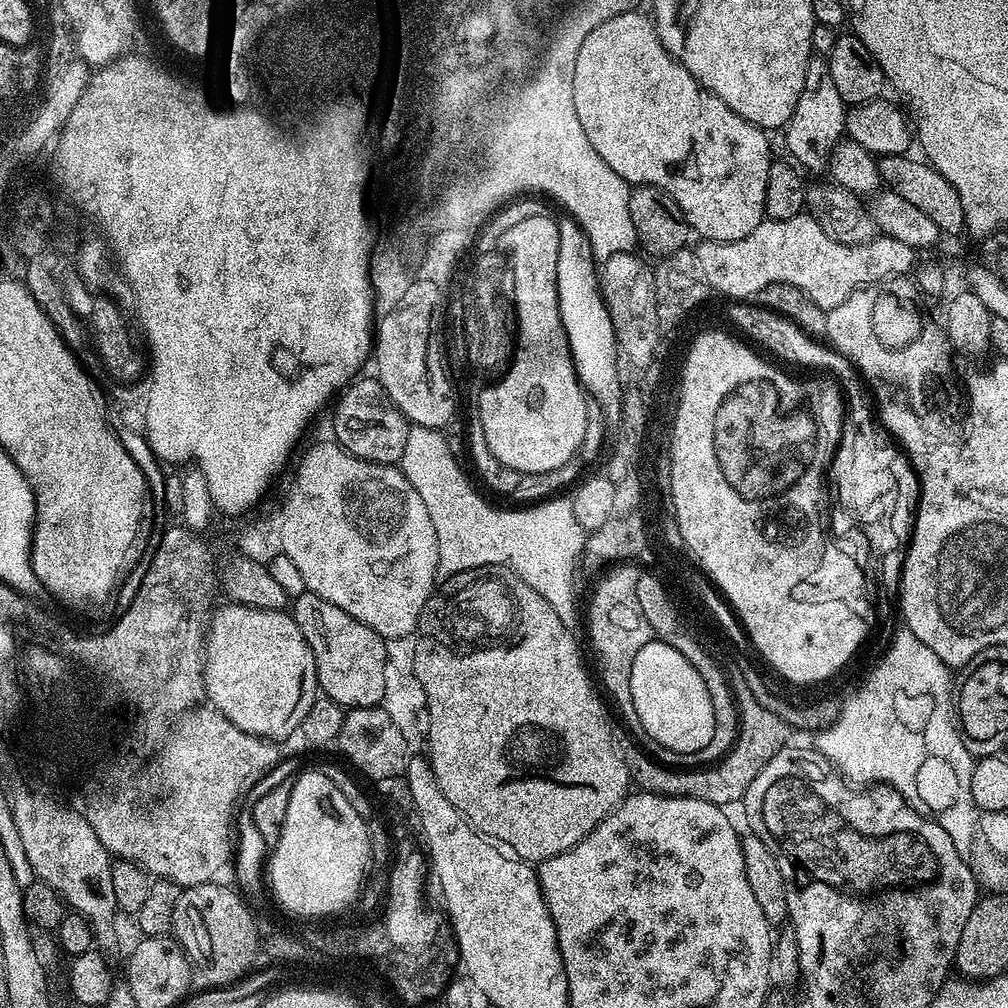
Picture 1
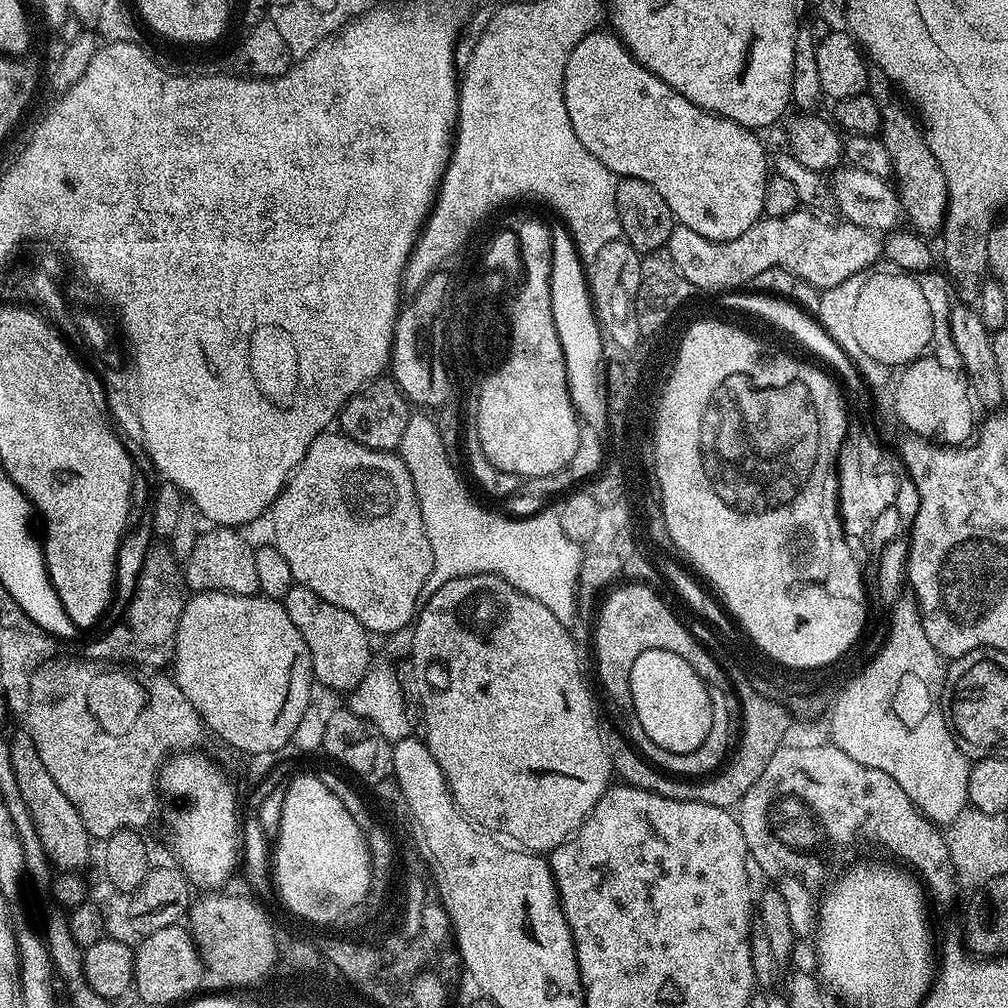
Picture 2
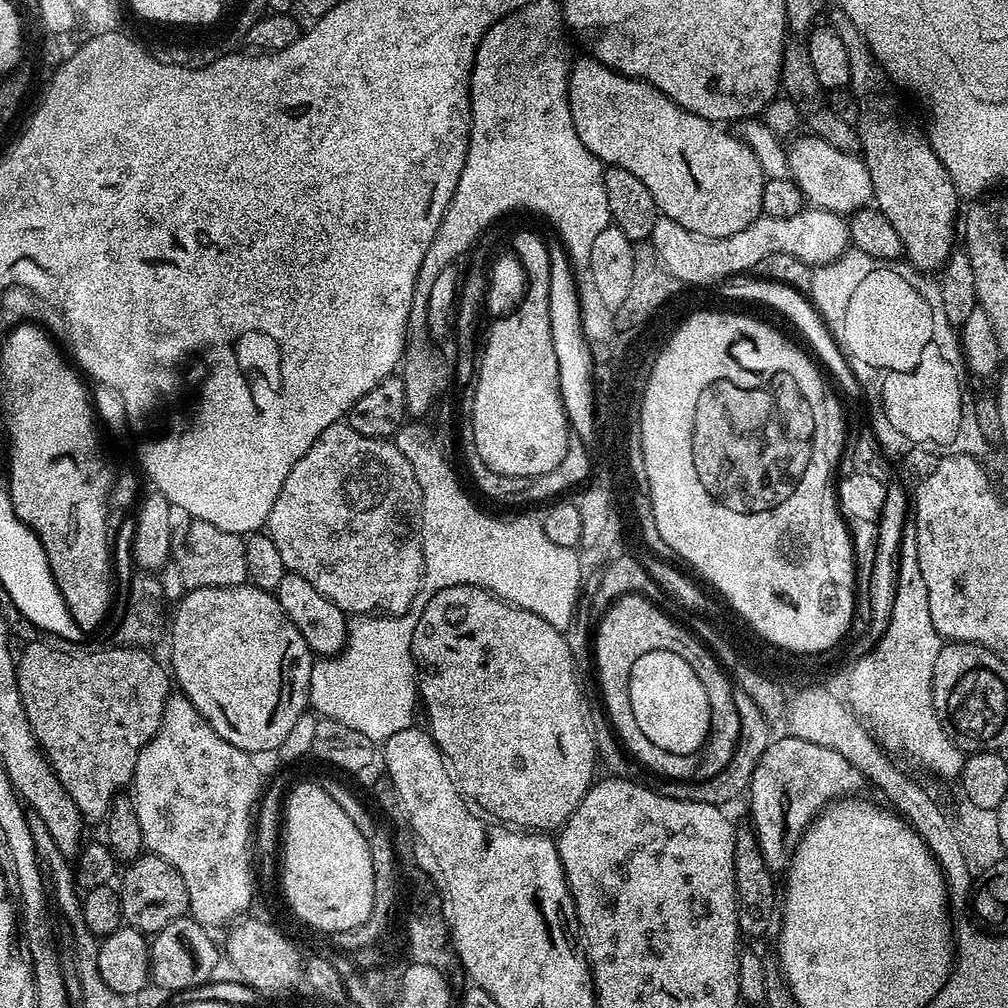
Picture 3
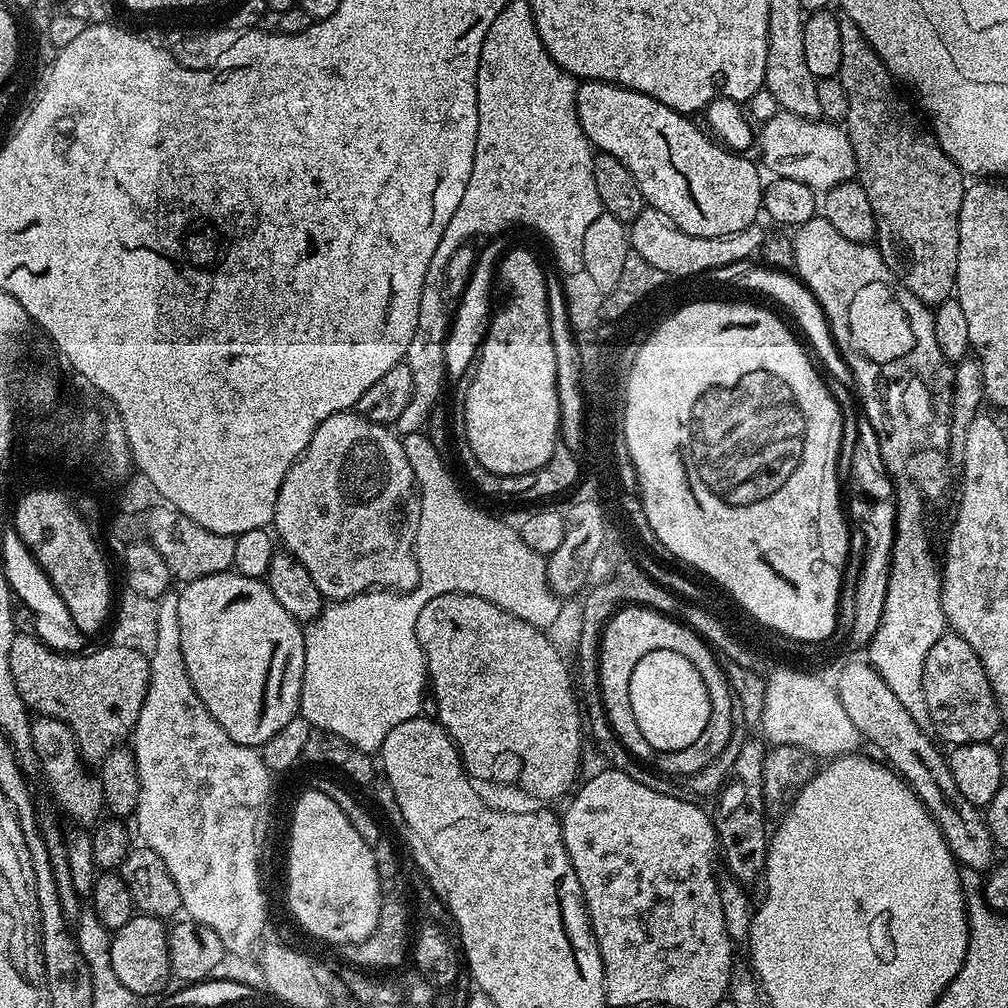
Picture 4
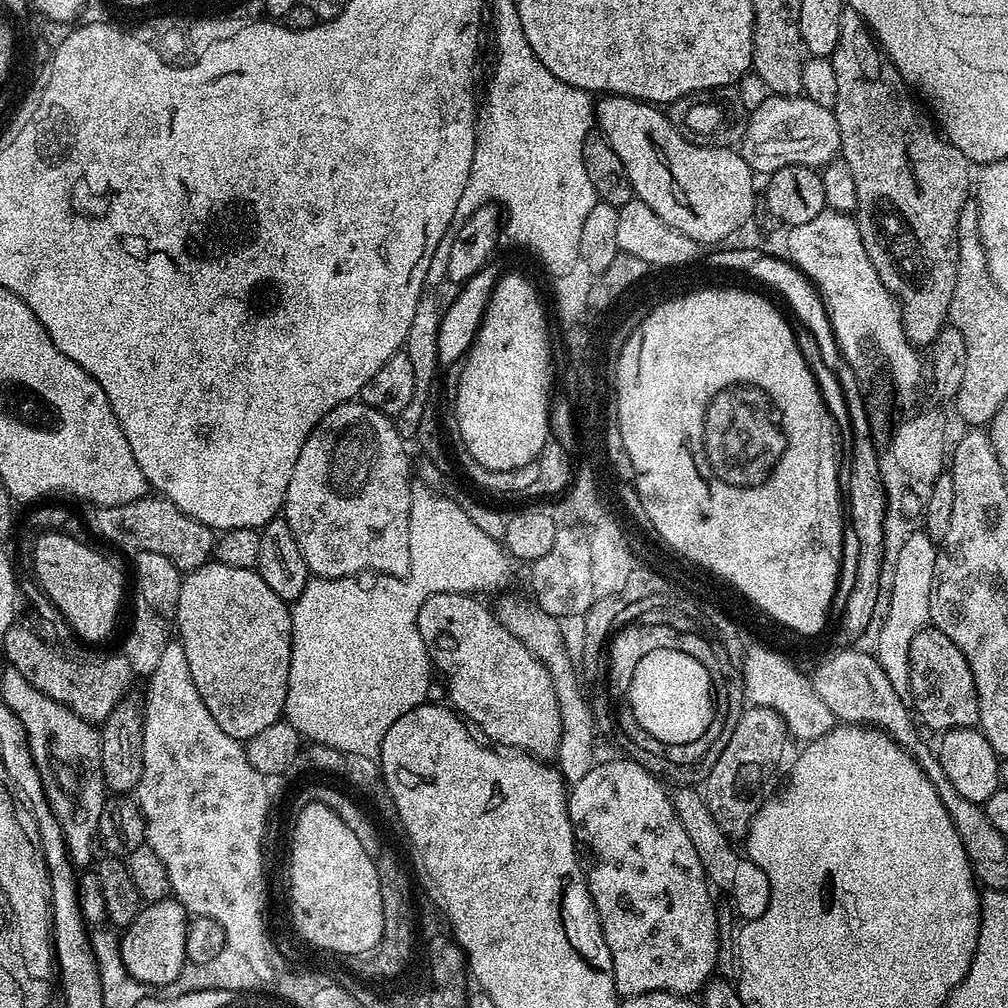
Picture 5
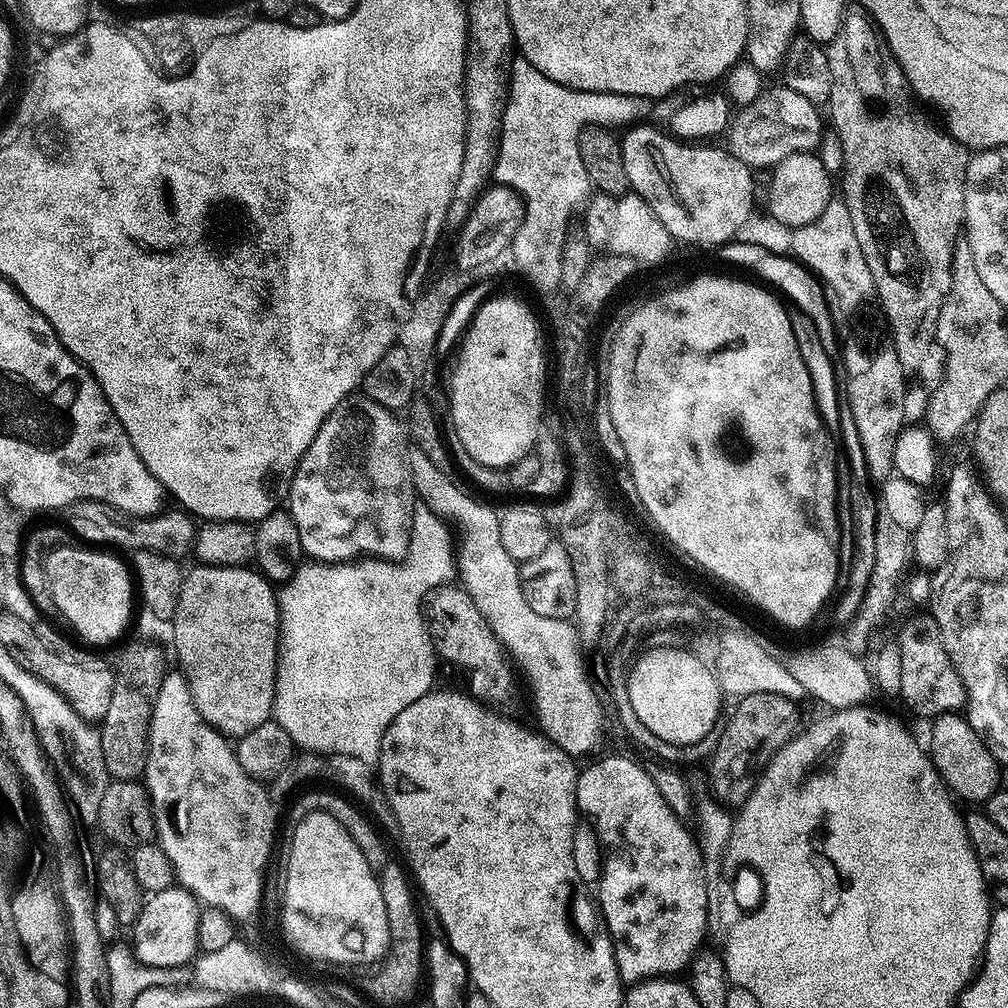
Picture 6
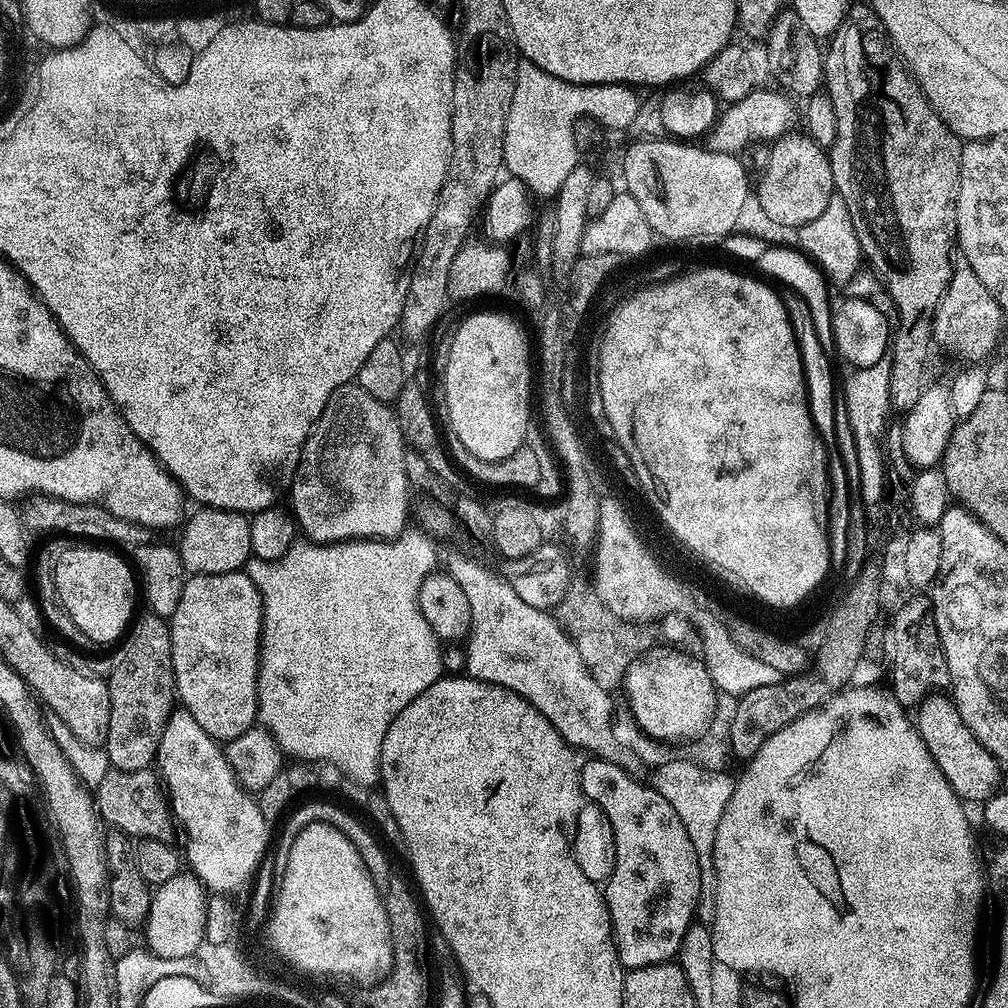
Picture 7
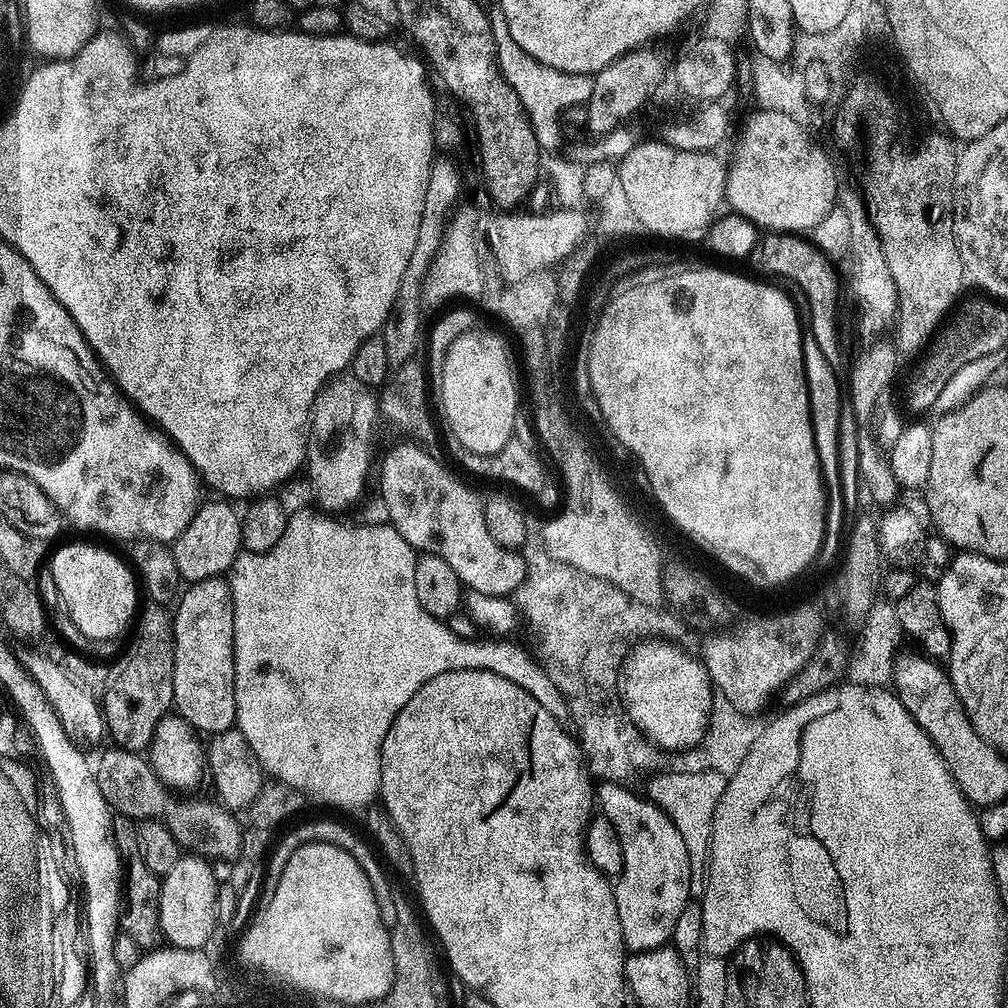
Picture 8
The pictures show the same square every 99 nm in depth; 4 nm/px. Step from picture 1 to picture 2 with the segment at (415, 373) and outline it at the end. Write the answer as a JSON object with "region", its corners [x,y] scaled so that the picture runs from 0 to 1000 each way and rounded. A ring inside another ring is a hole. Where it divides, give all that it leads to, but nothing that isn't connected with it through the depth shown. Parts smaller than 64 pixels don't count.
{"region":[[[433,274],[421,283],[421,289],[413,294],[413,300],[405,310],[393,312],[393,322],[389,332],[389,351],[387,354],[387,373],[392,377],[397,390],[405,396],[406,402],[415,404],[417,407],[433,407],[437,405],[440,397],[437,393],[438,387],[433,385],[433,389],[427,389],[425,385],[425,359],[423,359],[423,349],[421,349],[421,327],[423,321],[427,319],[429,312],[433,312],[437,298],[440,293],[440,275]]]}

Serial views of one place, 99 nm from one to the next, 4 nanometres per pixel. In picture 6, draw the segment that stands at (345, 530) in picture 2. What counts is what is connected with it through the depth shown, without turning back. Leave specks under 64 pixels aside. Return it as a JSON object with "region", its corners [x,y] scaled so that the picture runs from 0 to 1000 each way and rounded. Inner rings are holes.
{"region":[[[350,391],[341,396],[335,403],[331,403],[331,407],[325,412],[323,419],[319,419],[315,431],[312,431],[312,438],[308,438],[308,446],[304,446],[304,450],[292,470],[290,481],[284,493],[284,506],[292,514],[292,522],[296,522],[296,530],[298,531],[303,553],[323,560],[349,558],[360,552],[378,556],[392,556],[394,558],[401,555],[407,542],[409,511],[415,497],[407,474],[407,462],[405,461],[406,434],[403,432],[402,422],[398,418],[396,421],[393,416],[395,416],[394,410],[375,403],[375,399],[366,397],[360,391]]]}

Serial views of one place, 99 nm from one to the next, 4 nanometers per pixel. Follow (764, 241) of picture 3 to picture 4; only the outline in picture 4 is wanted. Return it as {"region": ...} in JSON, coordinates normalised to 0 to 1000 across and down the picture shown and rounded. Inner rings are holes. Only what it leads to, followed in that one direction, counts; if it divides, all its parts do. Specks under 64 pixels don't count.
{"region":[[[640,204],[623,226],[623,237],[626,249],[631,250],[645,264],[653,264],[660,275],[694,274],[697,270],[709,271],[716,264],[724,264],[733,258],[749,255],[758,242],[759,227],[754,227],[753,221],[748,221],[740,228],[732,228],[728,232],[720,232],[712,236],[692,236],[688,232],[681,232],[673,223],[661,216],[652,206]]]}

